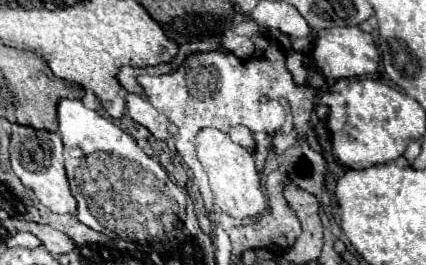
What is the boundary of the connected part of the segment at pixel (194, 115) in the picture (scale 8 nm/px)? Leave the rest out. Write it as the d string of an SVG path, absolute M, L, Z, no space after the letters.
M262 28L260 34L252 36L248 44L242 46L244 50L240 46L228 46L228 48L224 46L222 50L196 52L190 54L184 60L184 64L178 66L172 74L162 74L162 76L144 74L136 78L136 82L144 88L148 102L160 114L164 114L172 124L178 126L176 150L192 170L194 182L200 188L208 214L212 212L214 198L208 186L208 176L204 174L194 150L194 138L204 126L222 126L222 130L228 130L230 126L242 124L250 132L266 132L274 136L276 132L280 132L280 126L284 124L284 110L278 104L278 98L286 98L290 102L296 128L300 126L306 128L310 118L308 96L304 96L306 88L294 84L292 74L286 68L286 56L278 46L278 42L270 42L266 30Z

